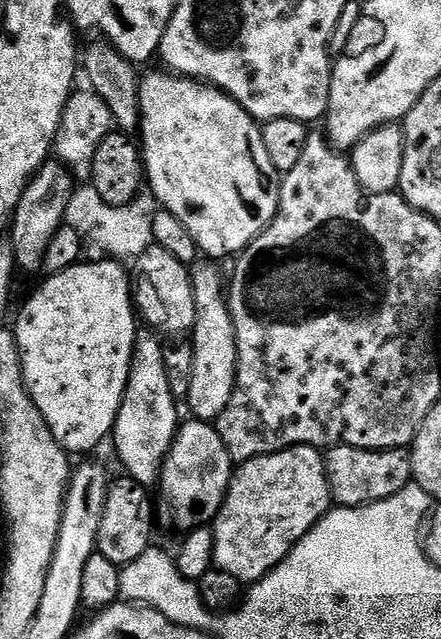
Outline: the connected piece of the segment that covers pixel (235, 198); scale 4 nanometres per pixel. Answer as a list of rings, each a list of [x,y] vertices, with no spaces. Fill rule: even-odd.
[[[161,72],[162,74],[142,74],[137,83],[138,113],[140,115],[140,133],[142,132],[142,142],[140,141],[140,157],[145,181],[150,181],[148,190],[157,199],[157,205],[161,209],[172,212],[180,224],[192,236],[195,247],[206,254],[211,254],[214,258],[222,258],[225,254],[237,255],[243,247],[247,246],[251,239],[258,234],[258,231],[273,217],[274,210],[277,209],[277,191],[275,183],[270,183],[270,177],[276,174],[272,160],[268,160],[268,152],[264,148],[262,131],[259,123],[250,117],[248,111],[239,102],[227,96],[225,90],[219,90],[217,85],[207,84],[194,76],[183,76],[173,72]]]

